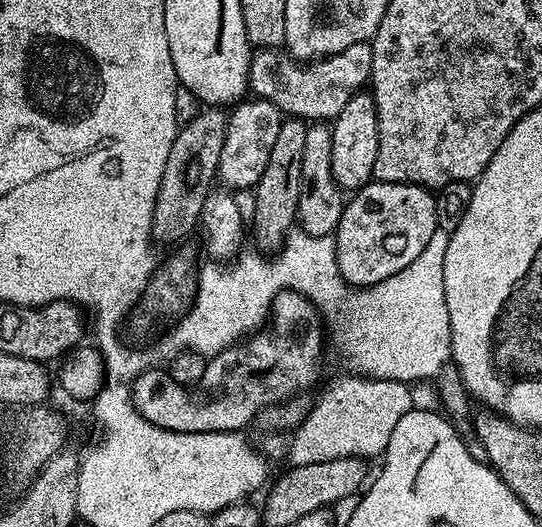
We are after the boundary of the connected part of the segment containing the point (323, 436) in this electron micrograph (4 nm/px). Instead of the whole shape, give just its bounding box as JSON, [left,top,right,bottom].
[287,376,412,468]

